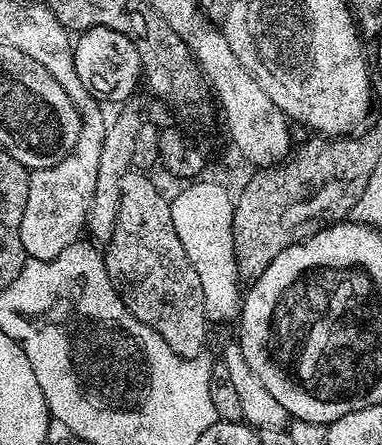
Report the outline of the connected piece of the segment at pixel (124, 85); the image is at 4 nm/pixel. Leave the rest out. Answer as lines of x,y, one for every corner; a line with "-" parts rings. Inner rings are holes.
98,25
84,30
78,37
81,38
76,38
73,58
79,79
83,79
90,93
102,103
128,102
131,98
129,96
137,89
137,77
139,81
142,76
141,60
135,43
126,33
111,31
111,27
99,27

